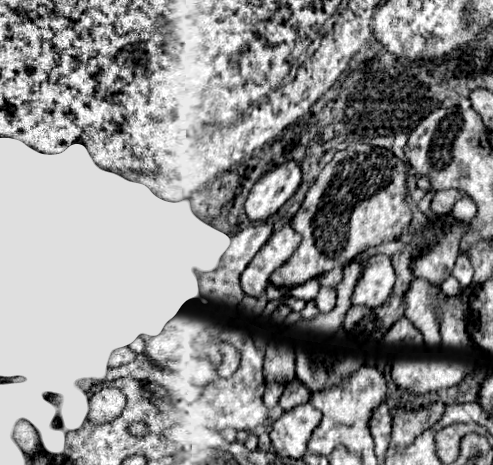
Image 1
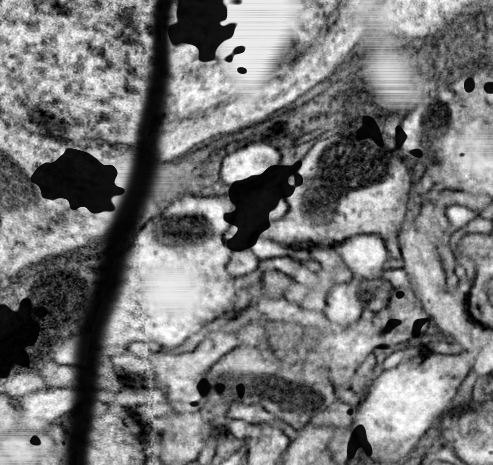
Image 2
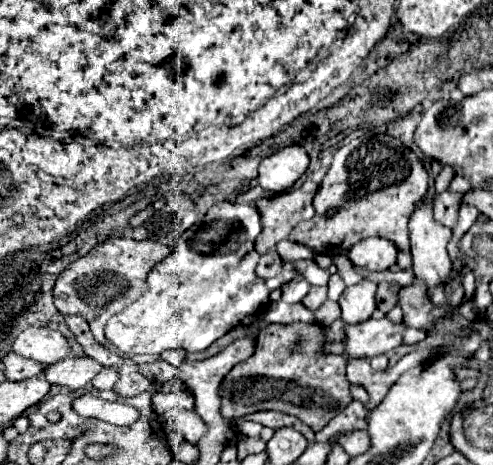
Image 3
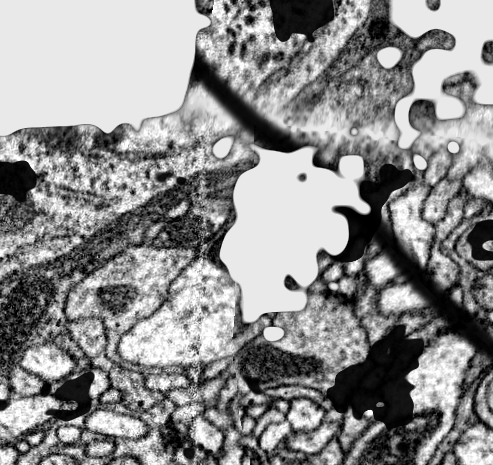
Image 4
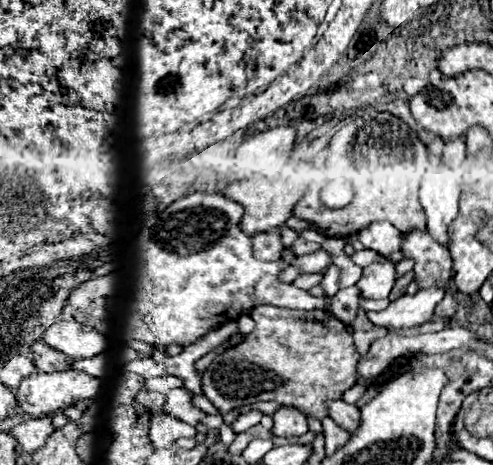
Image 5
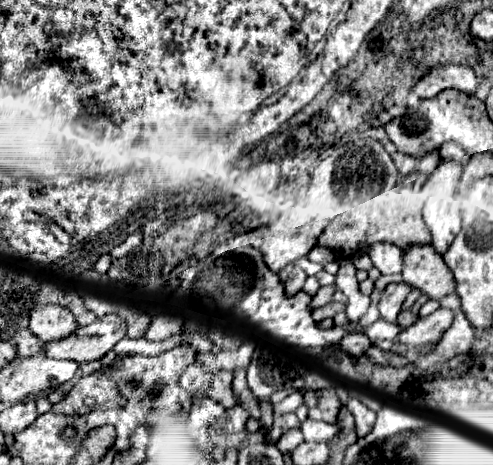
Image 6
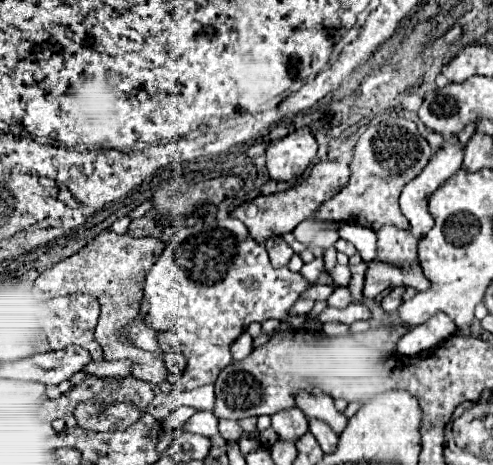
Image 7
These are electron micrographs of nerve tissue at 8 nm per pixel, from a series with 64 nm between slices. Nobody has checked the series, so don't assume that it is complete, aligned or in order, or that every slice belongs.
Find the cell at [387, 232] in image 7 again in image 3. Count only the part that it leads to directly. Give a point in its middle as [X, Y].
[418, 309]

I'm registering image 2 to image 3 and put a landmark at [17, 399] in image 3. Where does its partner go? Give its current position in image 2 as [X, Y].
[50, 405]

